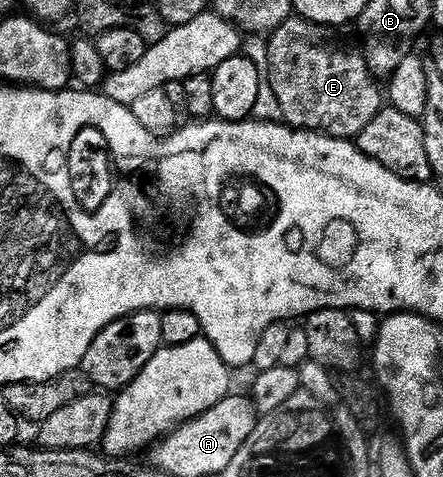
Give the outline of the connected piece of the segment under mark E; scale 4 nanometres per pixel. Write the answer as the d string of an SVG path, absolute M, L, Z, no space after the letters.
M286 19L269 36L264 71L268 76L269 94L270 91L274 94L274 99L282 110L281 118L285 126L300 131L317 131L320 135L330 135L334 139L354 141L360 133L364 133L364 129L368 129L368 125L372 125L372 117L383 114L384 91L383 88L382 91L378 88L379 80L368 69L361 46L355 40L353 43L338 34L342 33L325 25L312 23L309 19Z

